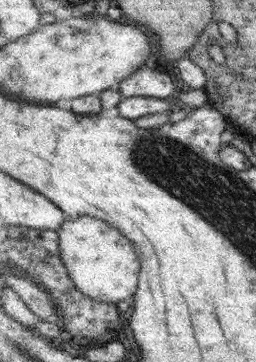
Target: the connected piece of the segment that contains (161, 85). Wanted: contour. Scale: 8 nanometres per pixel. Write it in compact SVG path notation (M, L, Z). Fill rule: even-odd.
M154 63L141 66L133 76L123 80L117 87L125 98L152 97L168 99L175 92L173 78L164 73Z

